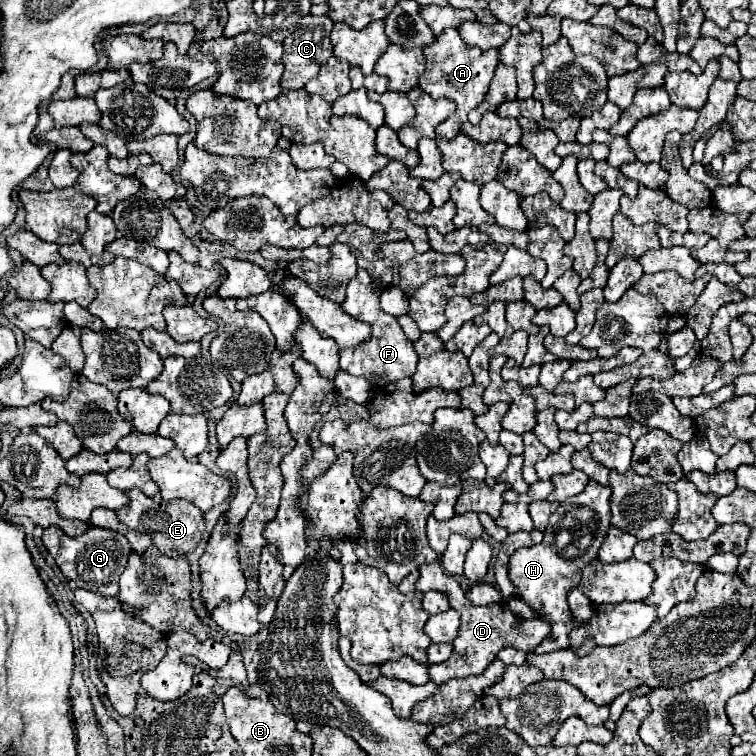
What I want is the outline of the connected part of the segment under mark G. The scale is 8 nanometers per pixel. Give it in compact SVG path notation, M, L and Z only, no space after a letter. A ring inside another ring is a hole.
M90 526L82 536L70 538L70 536L60 536L60 550L64 550L64 558L56 560L60 566L62 574L76 582L78 588L86 588L90 592L98 592L100 596L116 596L118 594L118 578L126 568L128 554L130 554L130 542L126 540L124 534L114 532L114 530L104 530Z

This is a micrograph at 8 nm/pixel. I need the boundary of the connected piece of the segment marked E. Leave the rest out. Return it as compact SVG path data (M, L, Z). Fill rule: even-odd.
M132 488L128 490L128 496L130 496L130 502L122 508L122 510L116 510L116 516L122 524L126 524L128 528L132 530L138 530L138 532L144 532L152 538L154 546L164 554L164 556L170 556L170 558L176 558L176 556L182 556L182 554L188 554L192 552L198 542L202 540L202 528L204 528L204 514L200 508L196 508L194 504L186 502L186 500L172 500L172 502L166 502L162 500L160 496L146 496L144 492L140 492L138 488Z

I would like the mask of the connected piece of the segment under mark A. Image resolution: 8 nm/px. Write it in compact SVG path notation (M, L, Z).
M448 28L438 36L438 40L432 46L424 48L426 56L426 70L420 78L420 86L426 88L432 96L448 96L458 104L458 112L438 124L436 136L442 136L446 140L452 140L460 132L460 124L468 120L468 112L476 108L476 104L482 104L488 84L494 76L494 68L498 66L498 50L480 50L480 48L468 48L460 40L460 34L456 28Z

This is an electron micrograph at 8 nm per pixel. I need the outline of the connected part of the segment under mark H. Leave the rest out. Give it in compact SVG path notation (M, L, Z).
M590 480L578 496L564 500L550 516L544 540L540 544L522 548L510 558L510 578L518 590L518 596L532 608L540 610L552 626L550 636L536 648L538 654L570 648L568 632L576 626L584 626L584 622L578 624L572 620L566 604L566 592L578 586L582 568L596 558L600 544L606 538L606 532L610 528L610 494L612 492L608 486L600 486L596 480Z

